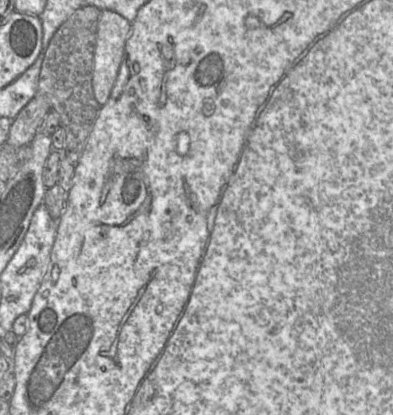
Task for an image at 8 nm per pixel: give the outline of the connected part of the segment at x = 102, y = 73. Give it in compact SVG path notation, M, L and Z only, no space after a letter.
M114 11L100 12L92 74L93 94L100 106L108 101L117 80L131 26Z

